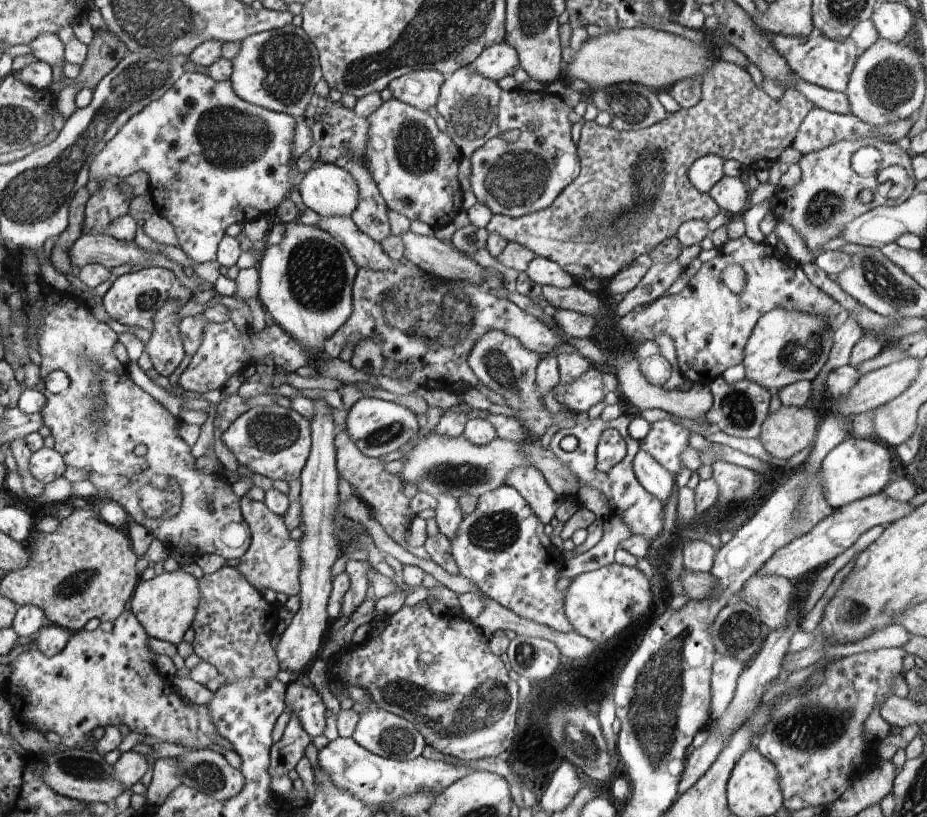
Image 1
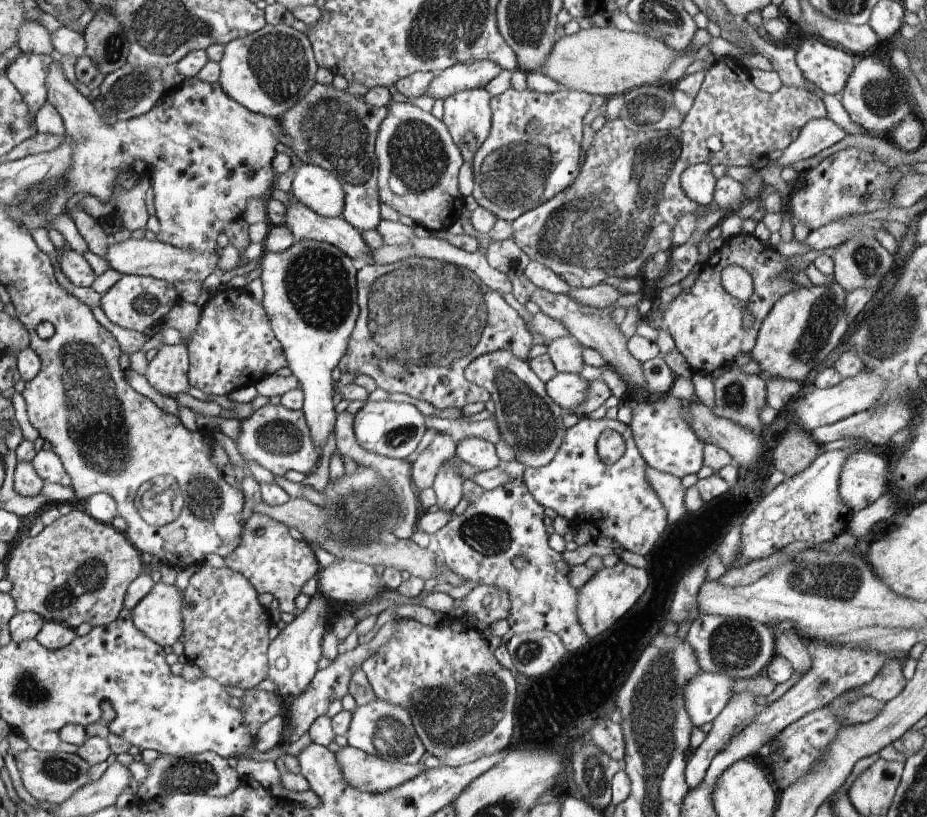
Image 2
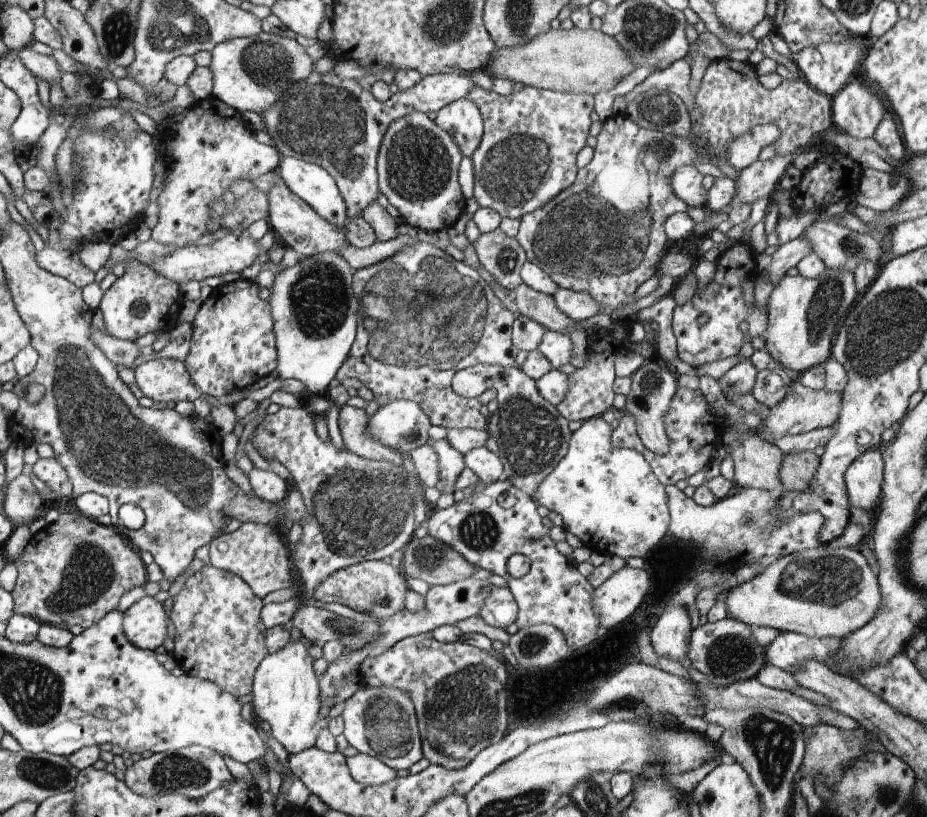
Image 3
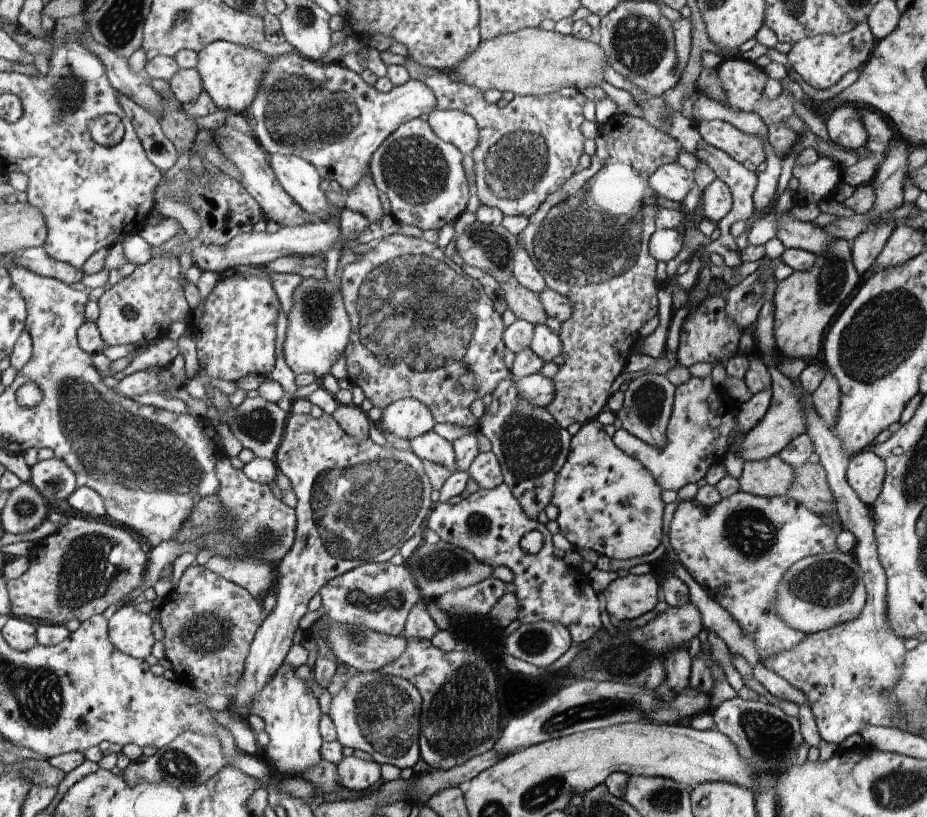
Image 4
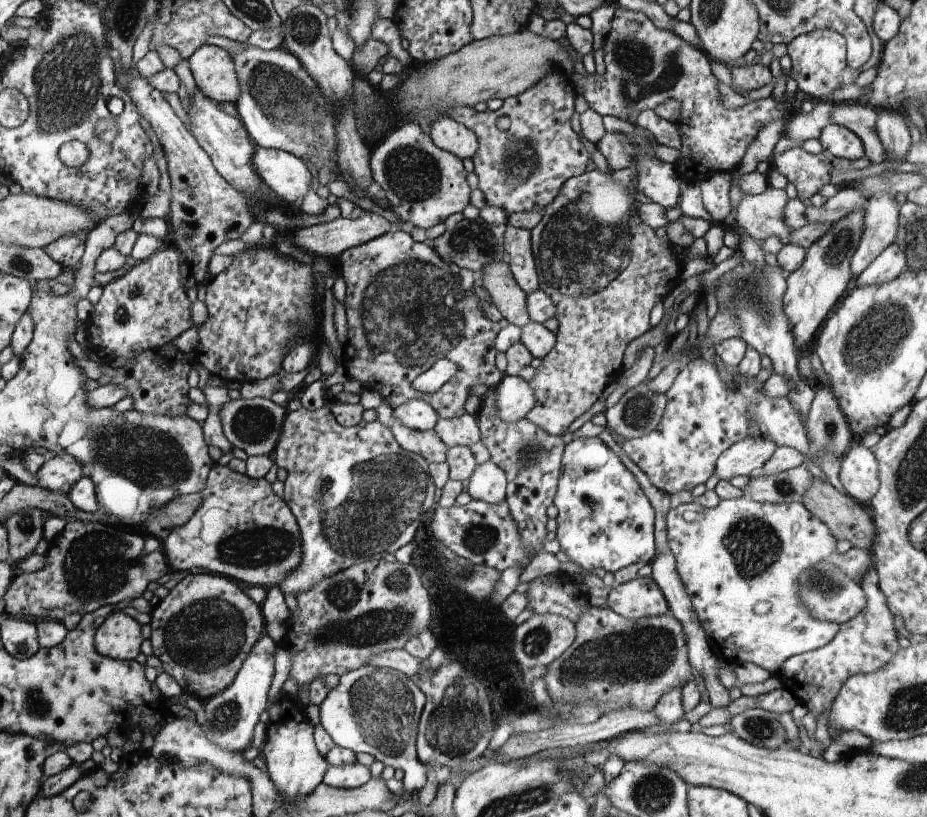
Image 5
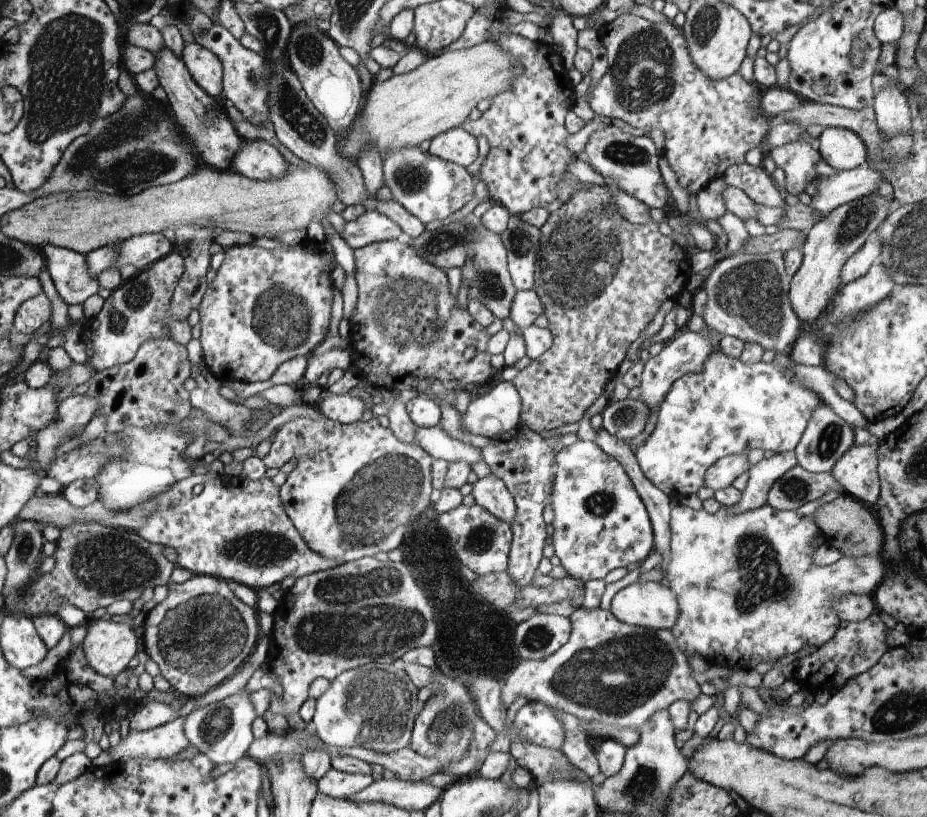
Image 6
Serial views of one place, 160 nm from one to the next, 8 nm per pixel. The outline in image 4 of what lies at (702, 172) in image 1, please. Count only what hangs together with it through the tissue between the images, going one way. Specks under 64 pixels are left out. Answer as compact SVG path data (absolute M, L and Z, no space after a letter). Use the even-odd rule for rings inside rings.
M671 163L660 166L648 178L648 184L657 197L664 197L682 204L696 182L684 166L679 163Z

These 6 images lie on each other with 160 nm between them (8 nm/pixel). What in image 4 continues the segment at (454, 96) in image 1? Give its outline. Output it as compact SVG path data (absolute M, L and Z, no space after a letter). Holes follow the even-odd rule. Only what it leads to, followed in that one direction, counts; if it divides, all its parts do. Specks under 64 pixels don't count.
M432 110L428 123L439 136L464 154L472 155L479 142L478 128L474 118L462 110Z

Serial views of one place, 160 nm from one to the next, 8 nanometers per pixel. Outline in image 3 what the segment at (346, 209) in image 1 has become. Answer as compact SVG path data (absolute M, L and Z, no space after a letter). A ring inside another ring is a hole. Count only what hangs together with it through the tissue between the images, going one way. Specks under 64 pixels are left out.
M281 157L277 170L296 196L302 197L321 217L339 227L346 222L346 205L338 184L327 169L312 161Z

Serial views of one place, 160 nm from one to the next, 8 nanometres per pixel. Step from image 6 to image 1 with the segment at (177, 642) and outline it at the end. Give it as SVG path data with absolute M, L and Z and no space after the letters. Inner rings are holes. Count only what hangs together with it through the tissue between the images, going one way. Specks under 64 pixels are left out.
M233 567L220 568L214 574L204 574L199 579L200 603L196 610L195 621L192 624L195 638L192 642L194 653L201 661L212 664L218 674L228 682L242 678L275 679L279 673L279 658L272 648L272 608L266 604L262 594L258 594L238 571Z

